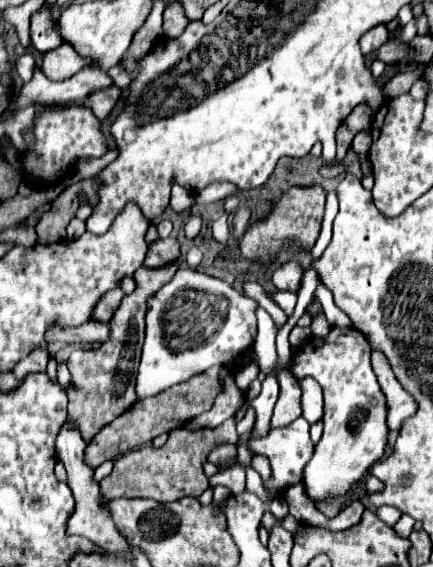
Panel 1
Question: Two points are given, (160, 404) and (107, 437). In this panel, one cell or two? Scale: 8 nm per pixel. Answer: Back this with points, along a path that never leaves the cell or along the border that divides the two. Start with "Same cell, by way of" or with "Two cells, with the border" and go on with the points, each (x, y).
Same cell, by way of (138, 426)

